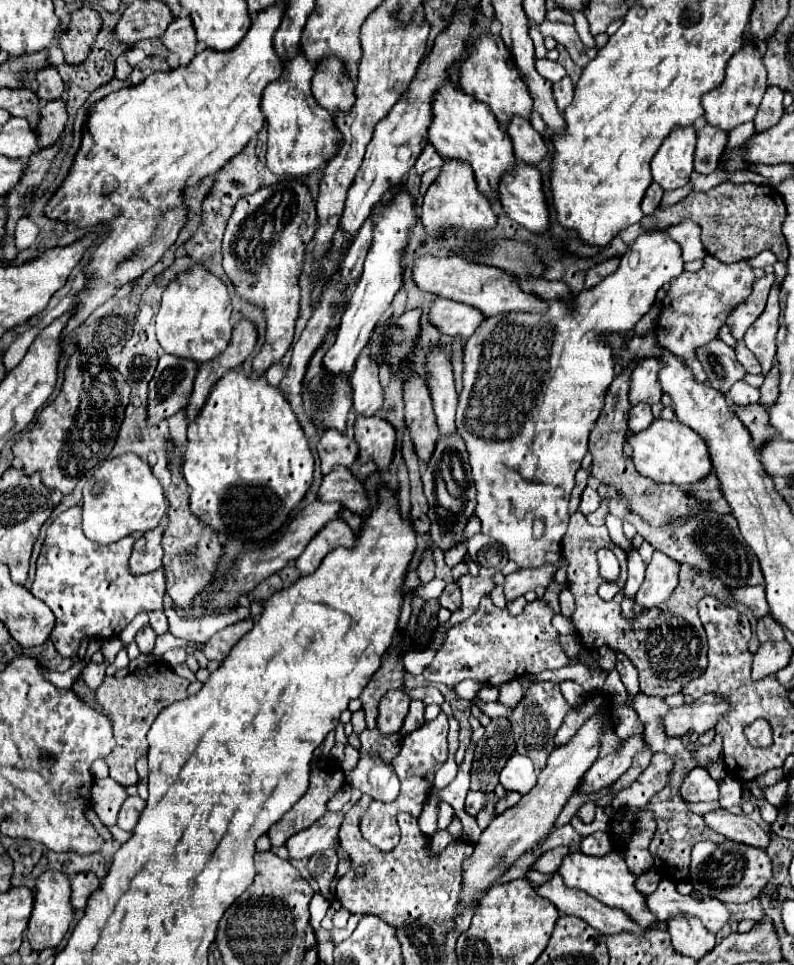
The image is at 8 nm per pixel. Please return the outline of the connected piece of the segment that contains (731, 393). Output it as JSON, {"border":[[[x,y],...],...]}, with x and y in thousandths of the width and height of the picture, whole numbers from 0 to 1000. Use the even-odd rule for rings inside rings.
{"border":[[[929,395],[911,410],[914,412],[913,415],[918,421],[923,419],[955,419],[957,406],[956,403],[947,401],[937,395]]]}

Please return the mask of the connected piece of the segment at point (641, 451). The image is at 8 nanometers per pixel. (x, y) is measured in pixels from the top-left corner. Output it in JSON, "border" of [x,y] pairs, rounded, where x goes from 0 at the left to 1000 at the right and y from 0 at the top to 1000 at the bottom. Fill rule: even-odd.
{"border":[[[797,420],[792,424],[792,447],[800,451],[790,453],[790,461],[795,463],[795,476],[802,488],[827,501],[845,501],[845,503],[870,503],[895,490],[895,478],[888,459],[873,445],[855,436],[835,436],[825,434],[822,438],[820,422],[817,420]]]}

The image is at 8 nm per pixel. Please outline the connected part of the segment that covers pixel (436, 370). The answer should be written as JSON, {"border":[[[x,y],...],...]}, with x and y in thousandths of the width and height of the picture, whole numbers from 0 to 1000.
{"border":[[[545,362],[538,368],[538,389],[540,389],[540,405],[545,413],[553,449],[555,451],[571,449],[576,407],[573,407],[573,397],[571,397],[571,382],[558,364]]]}

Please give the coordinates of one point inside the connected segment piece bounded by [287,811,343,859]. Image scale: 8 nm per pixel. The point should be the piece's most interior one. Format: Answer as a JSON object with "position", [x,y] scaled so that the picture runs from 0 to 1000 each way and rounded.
{"position":[406,865]}

